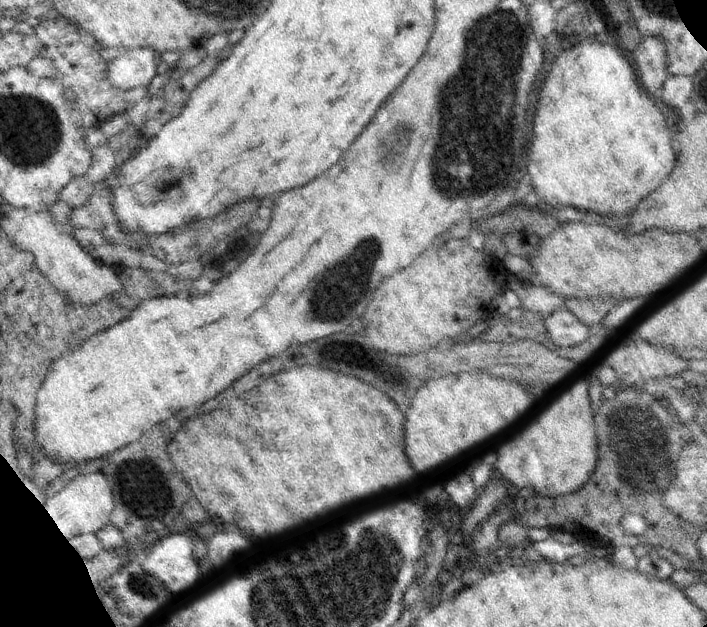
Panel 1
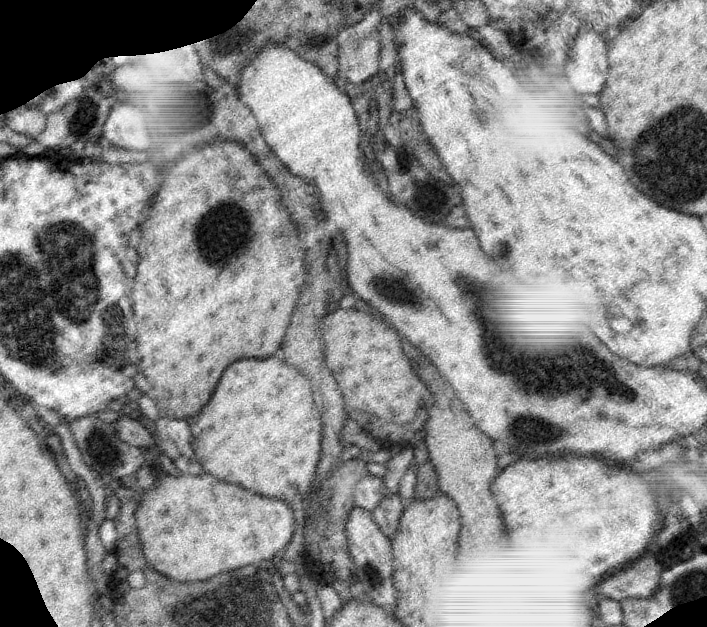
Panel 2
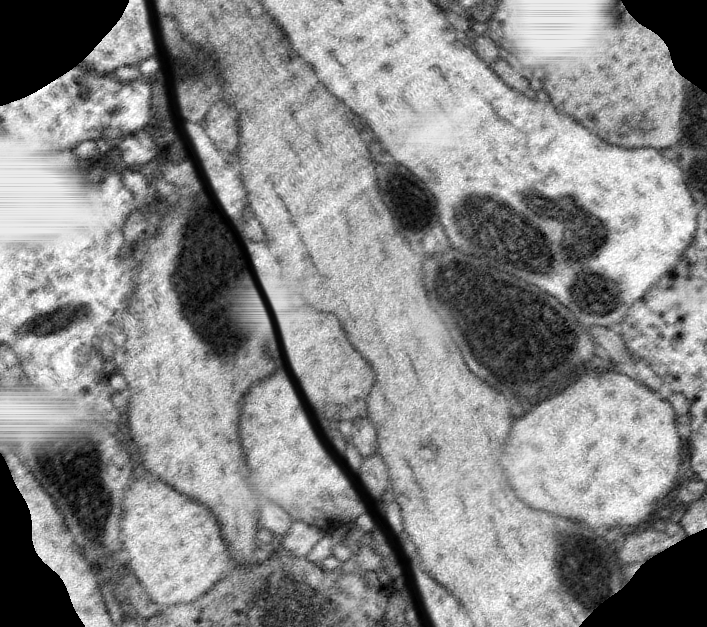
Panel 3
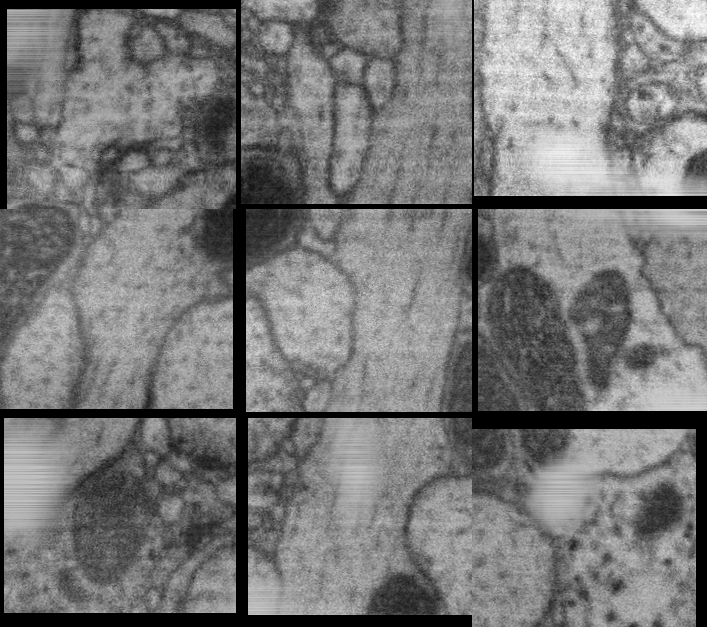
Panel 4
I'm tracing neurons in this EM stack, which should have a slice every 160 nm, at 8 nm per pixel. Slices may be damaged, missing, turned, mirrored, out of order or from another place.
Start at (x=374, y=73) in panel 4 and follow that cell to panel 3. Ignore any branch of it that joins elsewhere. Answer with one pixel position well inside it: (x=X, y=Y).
(x=221, y=124)

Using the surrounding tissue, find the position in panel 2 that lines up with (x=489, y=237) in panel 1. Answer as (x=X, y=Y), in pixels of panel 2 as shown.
(x=449, y=436)

